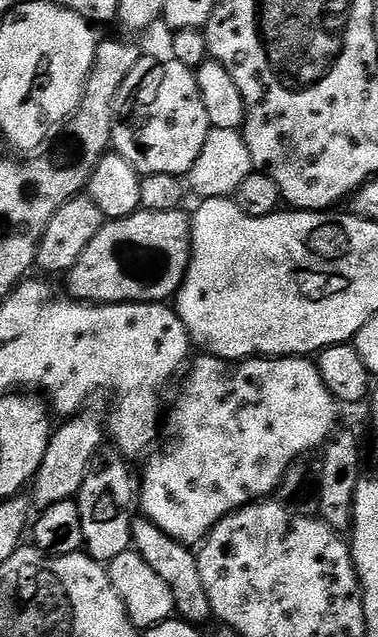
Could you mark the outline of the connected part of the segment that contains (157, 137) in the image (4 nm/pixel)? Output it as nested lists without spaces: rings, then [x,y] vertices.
[[[139,56],[136,67],[132,67],[128,79],[124,79],[112,111],[112,149],[128,159],[128,163],[132,163],[140,175],[172,175],[181,178],[189,174],[192,163],[196,163],[196,155],[200,155],[200,147],[204,147],[204,139],[208,139],[212,126],[208,111],[204,111],[204,99],[200,99],[195,70],[173,59],[165,60]]]

